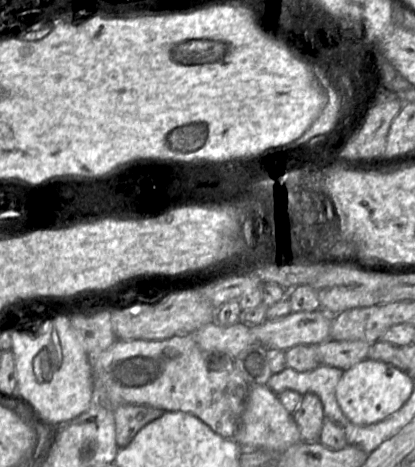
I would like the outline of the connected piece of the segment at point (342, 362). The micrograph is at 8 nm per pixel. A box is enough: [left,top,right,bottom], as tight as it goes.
[316,339,371,371]

